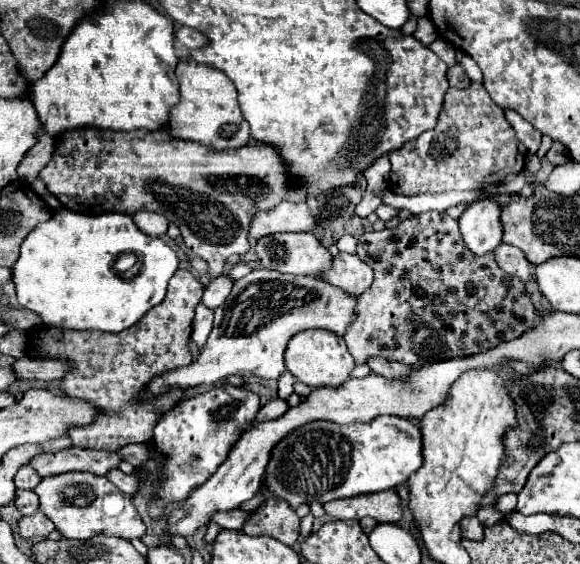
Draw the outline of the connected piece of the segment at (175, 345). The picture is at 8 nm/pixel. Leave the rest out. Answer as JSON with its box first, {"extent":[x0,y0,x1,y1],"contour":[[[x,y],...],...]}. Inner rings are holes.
{"extent":[30,269,202,451],"contour":[[[178,269],[168,283],[164,301],[158,303],[158,307],[152,307],[150,313],[130,327],[130,331],[56,331],[52,327],[34,331],[36,341],[32,343],[30,355],[72,361],[72,369],[60,381],[60,389],[70,397],[82,397],[104,409],[94,423],[70,431],[72,445],[98,451],[118,451],[128,443],[152,441],[154,423],[158,423],[158,419],[178,403],[184,391],[174,389],[162,397],[146,397],[146,383],[154,375],[192,361],[188,339],[192,335],[194,309],[202,299],[202,291],[200,281],[190,271]]]}

